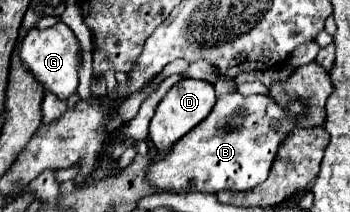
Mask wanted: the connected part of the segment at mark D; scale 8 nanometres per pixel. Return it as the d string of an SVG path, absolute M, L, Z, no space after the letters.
M181 79L177 85L173 85L167 95L161 99L161 103L155 109L155 115L149 125L149 143L151 147L159 149L161 153L169 153L171 147L185 135L189 133L197 123L201 123L213 109L217 97L215 89L207 81L197 81L197 79Z

